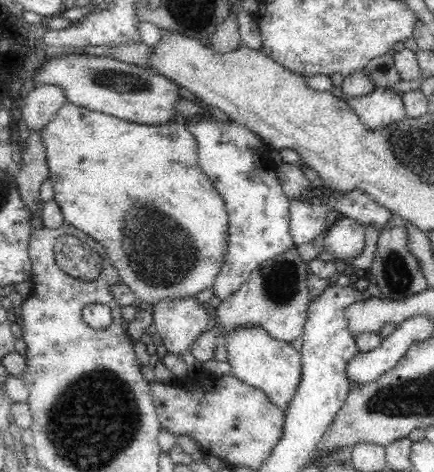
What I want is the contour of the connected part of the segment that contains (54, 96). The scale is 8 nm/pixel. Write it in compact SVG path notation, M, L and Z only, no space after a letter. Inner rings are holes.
M52 85L38 86L24 99L22 120L30 133L44 130L66 102L64 92Z

